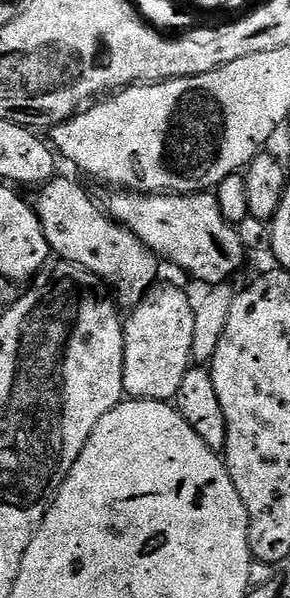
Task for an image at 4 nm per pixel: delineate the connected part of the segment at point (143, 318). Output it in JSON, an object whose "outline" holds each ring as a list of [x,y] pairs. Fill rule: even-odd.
{"outline":[[[159,284],[144,294],[136,306],[139,307],[131,315],[126,315],[123,324],[123,339],[125,340],[124,395],[131,400],[170,403],[177,396],[177,392],[181,388],[181,380],[185,380],[185,372],[193,362],[191,357],[195,322],[193,298],[191,302],[190,296],[185,291],[178,290],[175,286]]]}

